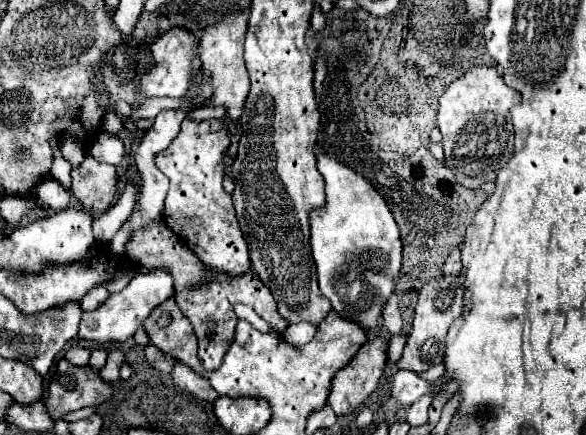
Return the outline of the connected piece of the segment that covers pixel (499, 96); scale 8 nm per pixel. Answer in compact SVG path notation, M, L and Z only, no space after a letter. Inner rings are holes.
M471 67L455 79L439 97L437 125L443 133L445 163L463 187L495 189L495 177L513 155L513 123L509 109L521 101L521 95L507 87L495 67Z

